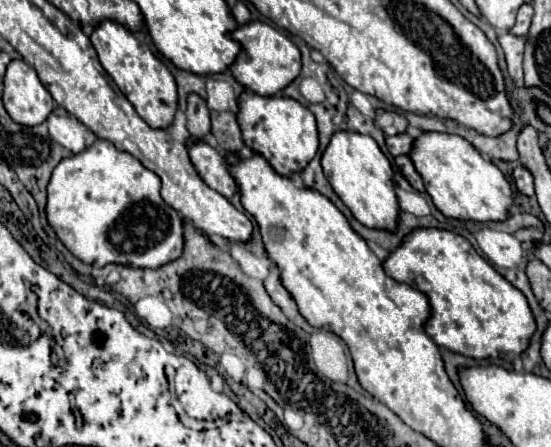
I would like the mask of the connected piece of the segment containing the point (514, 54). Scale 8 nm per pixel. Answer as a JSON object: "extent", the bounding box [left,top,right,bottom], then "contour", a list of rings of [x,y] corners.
{"extent":[498,32,524,88],"contour":[[[504,32],[498,36],[502,50],[506,54],[506,62],[508,62],[508,72],[510,78],[514,80],[516,88],[524,86],[524,72],[522,72],[522,54],[524,54],[524,38],[512,36],[510,32]]]}

